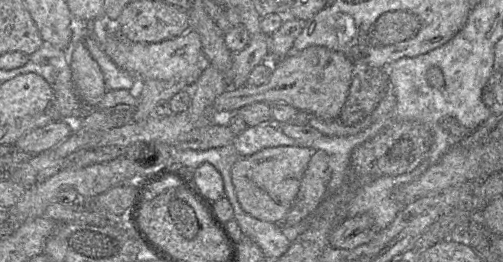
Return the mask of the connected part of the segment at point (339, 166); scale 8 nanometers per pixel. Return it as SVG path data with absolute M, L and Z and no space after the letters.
M360 133L350 136L327 136L322 134L310 144L309 148L314 151L322 150L330 158L331 175L328 182L328 194L335 193L341 187L341 182L345 181L353 149L374 137L361 137L359 136Z

